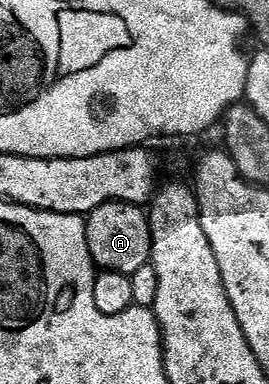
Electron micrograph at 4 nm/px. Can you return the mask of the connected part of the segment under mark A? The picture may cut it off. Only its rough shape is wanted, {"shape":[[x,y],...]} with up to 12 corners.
{"shape":[[119,200],[89,212],[90,257],[131,277],[151,263],[150,217]]}

